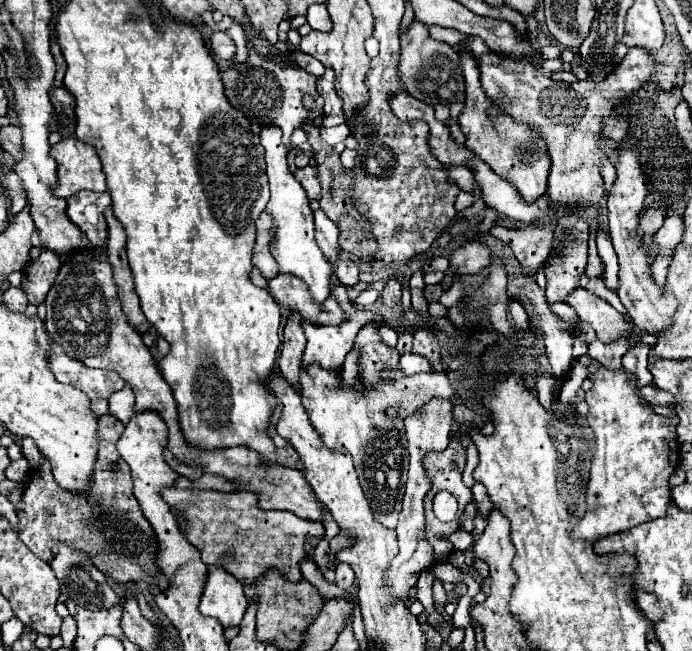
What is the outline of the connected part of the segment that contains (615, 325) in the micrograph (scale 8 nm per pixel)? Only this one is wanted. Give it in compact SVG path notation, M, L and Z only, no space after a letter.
M576 287L566 299L564 303L568 303L580 317L580 321L586 321L592 325L592 329L596 331L596 337L602 343L612 343L618 339L630 339L632 335L636 335L636 327L626 321L626 317L622 313L618 313L610 303L602 301L600 297L596 297L594 293Z

